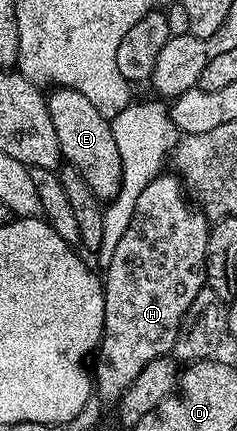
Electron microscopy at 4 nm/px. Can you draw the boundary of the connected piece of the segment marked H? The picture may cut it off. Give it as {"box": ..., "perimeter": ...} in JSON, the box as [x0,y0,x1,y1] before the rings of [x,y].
{"box":[94,173,210,404],"perimeter":[[[161,173],[150,181],[150,185],[146,185],[146,189],[142,189],[141,195],[138,196],[138,205],[134,209],[134,217],[130,217],[130,225],[126,225],[126,233],[122,233],[122,241],[118,241],[118,249],[114,249],[114,257],[110,257],[110,261],[106,264],[105,271],[108,272],[103,272],[102,275],[104,285],[104,335],[100,339],[98,348],[100,360],[96,363],[96,375],[94,371],[94,395],[101,404],[119,404],[120,398],[126,393],[126,389],[130,389],[131,383],[134,382],[134,377],[138,377],[138,373],[142,373],[142,369],[146,369],[146,365],[150,365],[150,361],[171,352],[174,341],[178,337],[178,325],[182,321],[186,309],[190,309],[190,301],[194,301],[194,297],[198,297],[200,290],[206,286],[206,245],[208,244],[209,230],[210,221],[208,217],[203,211],[194,210],[183,183],[175,174]]]}

